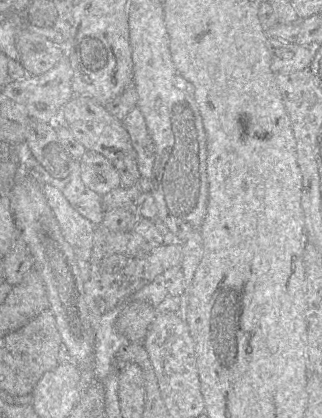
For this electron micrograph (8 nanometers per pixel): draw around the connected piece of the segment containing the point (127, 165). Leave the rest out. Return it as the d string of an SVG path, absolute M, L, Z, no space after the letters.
M75 95L62 108L61 121L87 151L97 152L113 164L120 174L120 187L132 187L142 178L138 169L137 153L131 143L129 133L122 121L113 117L105 106L100 105L89 96Z

